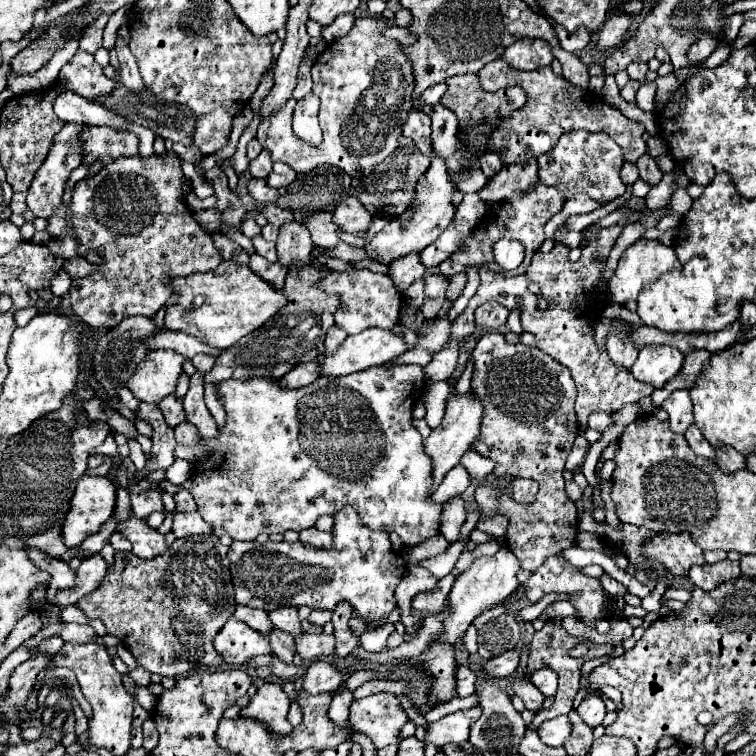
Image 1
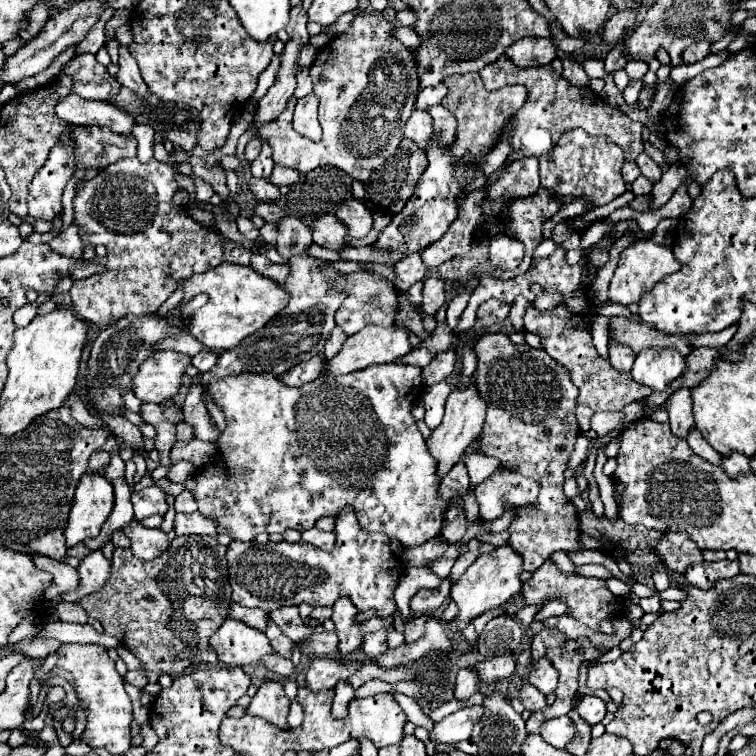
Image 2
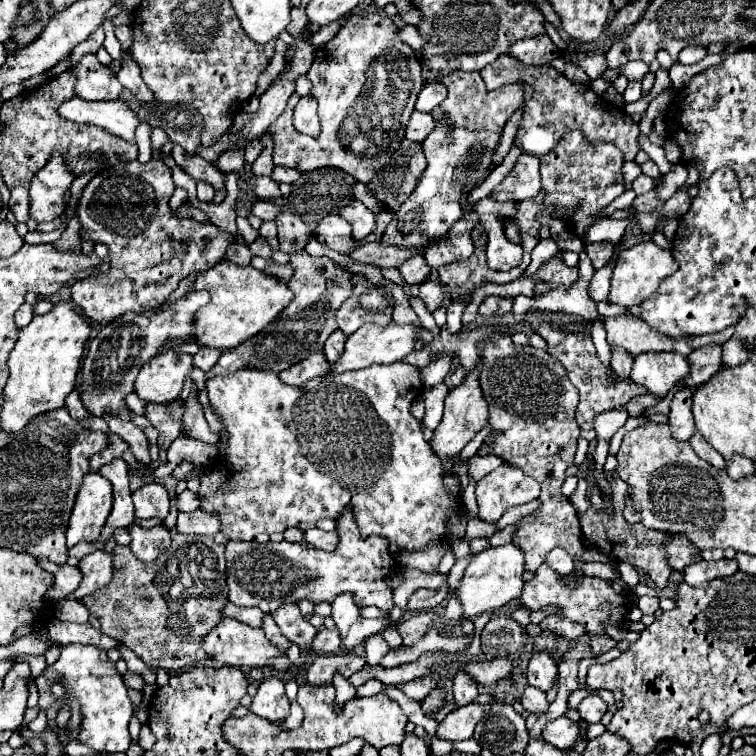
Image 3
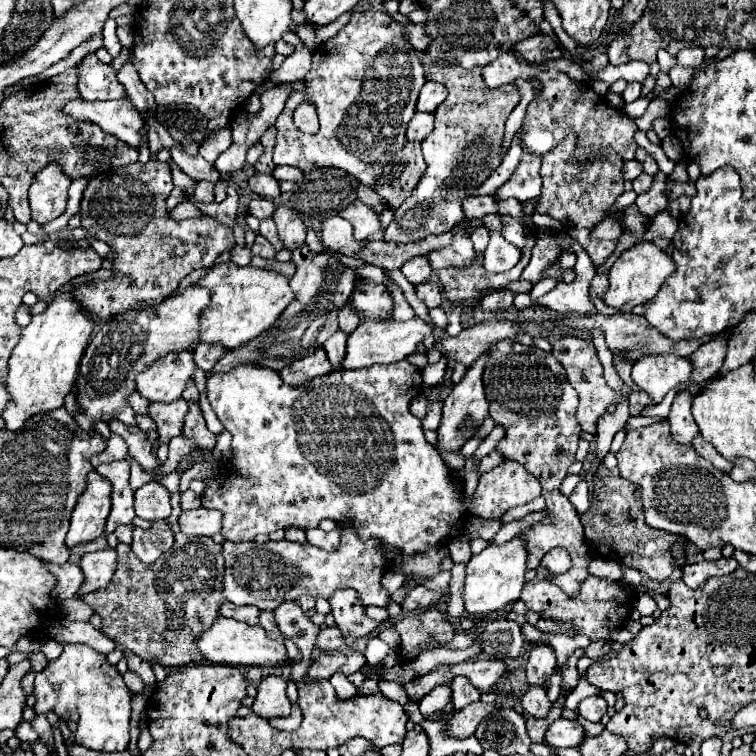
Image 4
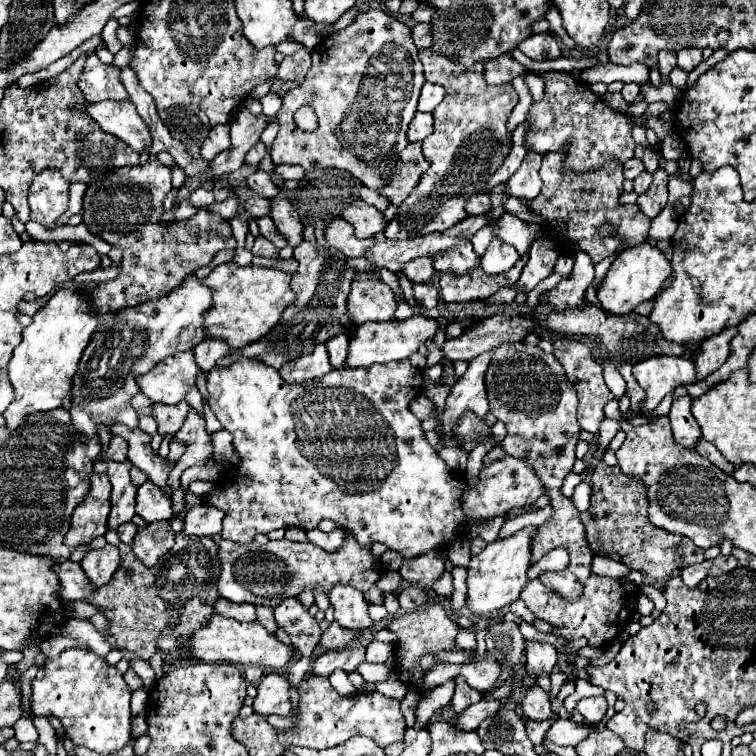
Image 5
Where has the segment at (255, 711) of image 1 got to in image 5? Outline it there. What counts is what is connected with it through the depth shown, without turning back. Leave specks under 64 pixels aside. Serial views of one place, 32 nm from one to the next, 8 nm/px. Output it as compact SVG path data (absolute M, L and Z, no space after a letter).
M270 672L258 684L258 696L254 700L254 710L262 716L266 714L280 714L288 716L290 712L290 694L288 694L288 680L284 674Z

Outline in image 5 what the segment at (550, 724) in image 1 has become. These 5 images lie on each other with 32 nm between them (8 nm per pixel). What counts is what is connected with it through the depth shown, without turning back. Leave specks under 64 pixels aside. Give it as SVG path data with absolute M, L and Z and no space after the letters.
M556 718L546 732L546 736L558 746L576 746L584 738L590 736L590 726L582 722L572 722L564 718Z

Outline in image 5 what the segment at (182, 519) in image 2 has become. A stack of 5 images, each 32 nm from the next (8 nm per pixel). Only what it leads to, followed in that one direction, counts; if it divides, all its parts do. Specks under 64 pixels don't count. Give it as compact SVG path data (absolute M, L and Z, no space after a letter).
M194 506L184 518L184 532L190 536L214 536L222 530L222 520L226 512L214 506Z

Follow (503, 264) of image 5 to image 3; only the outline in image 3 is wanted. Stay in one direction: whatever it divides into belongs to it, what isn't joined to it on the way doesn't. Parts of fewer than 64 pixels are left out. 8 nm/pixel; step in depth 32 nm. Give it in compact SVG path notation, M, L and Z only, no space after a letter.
M493 214L479 216L486 232L488 232L488 246L486 246L486 262L490 270L502 272L512 270L522 260L522 246L510 242L504 236L504 224L501 217Z

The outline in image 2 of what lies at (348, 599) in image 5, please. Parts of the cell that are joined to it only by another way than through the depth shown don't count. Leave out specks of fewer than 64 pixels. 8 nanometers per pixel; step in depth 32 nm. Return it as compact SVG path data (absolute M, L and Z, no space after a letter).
M340 596L334 606L332 606L332 620L336 624L336 634L340 636L340 654L348 654L348 652L354 652L366 634L372 634L380 628L386 628L393 623L393 615L388 618L371 618L364 620L364 622L356 622L356 616L358 616L358 610L356 606L346 598L346 596Z

